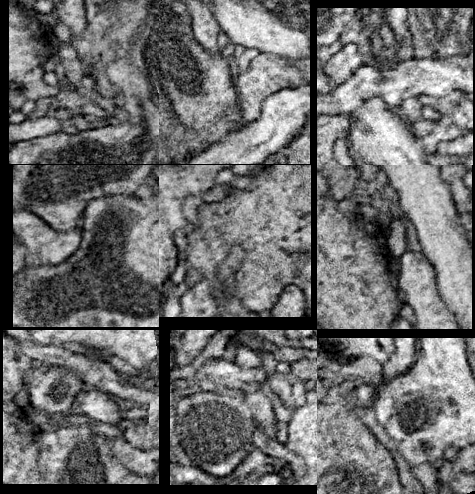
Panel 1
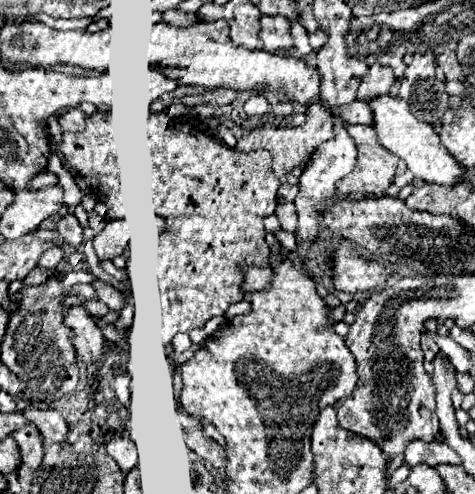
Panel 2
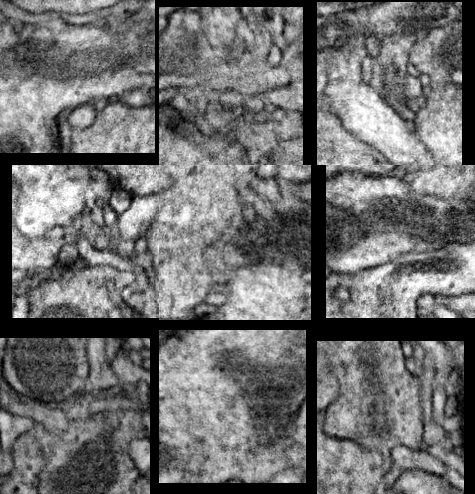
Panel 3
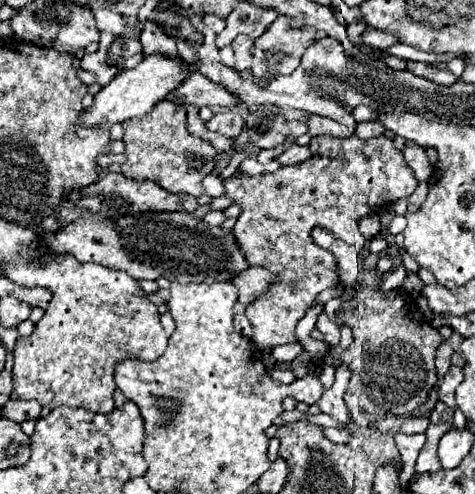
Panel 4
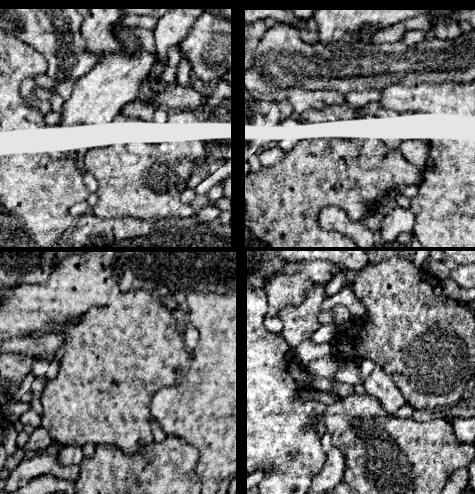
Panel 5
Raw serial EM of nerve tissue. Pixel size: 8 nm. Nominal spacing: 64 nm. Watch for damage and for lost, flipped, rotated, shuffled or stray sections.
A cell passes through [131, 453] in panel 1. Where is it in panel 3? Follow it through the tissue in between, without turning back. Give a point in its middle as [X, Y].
[47, 417]

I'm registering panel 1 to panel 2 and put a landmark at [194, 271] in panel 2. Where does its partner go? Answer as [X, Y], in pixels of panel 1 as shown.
[233, 272]

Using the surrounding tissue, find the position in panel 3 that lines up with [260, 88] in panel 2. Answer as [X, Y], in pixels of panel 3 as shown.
[234, 82]

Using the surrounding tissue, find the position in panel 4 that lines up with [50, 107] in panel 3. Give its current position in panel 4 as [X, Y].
[446, 149]

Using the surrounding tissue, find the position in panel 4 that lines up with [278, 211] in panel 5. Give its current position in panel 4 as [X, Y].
[275, 217]

